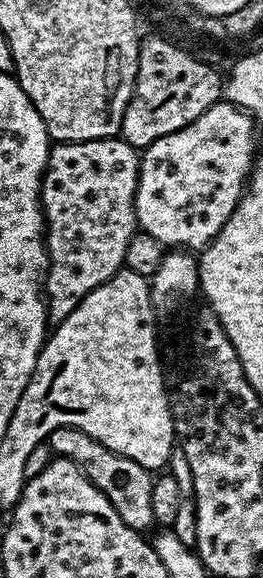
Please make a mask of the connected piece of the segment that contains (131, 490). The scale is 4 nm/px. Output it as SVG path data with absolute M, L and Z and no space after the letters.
M61 427L52 429L48 440L48 447L54 450L53 454L59 459L72 461L108 497L108 501L120 513L122 520L135 531L146 533L146 530L154 523L154 483L151 472L145 467L136 465L128 457L100 445L88 433L84 433L79 427Z

